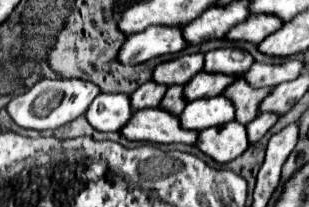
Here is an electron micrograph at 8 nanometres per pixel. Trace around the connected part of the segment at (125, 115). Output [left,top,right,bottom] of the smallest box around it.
[85,94,133,132]

